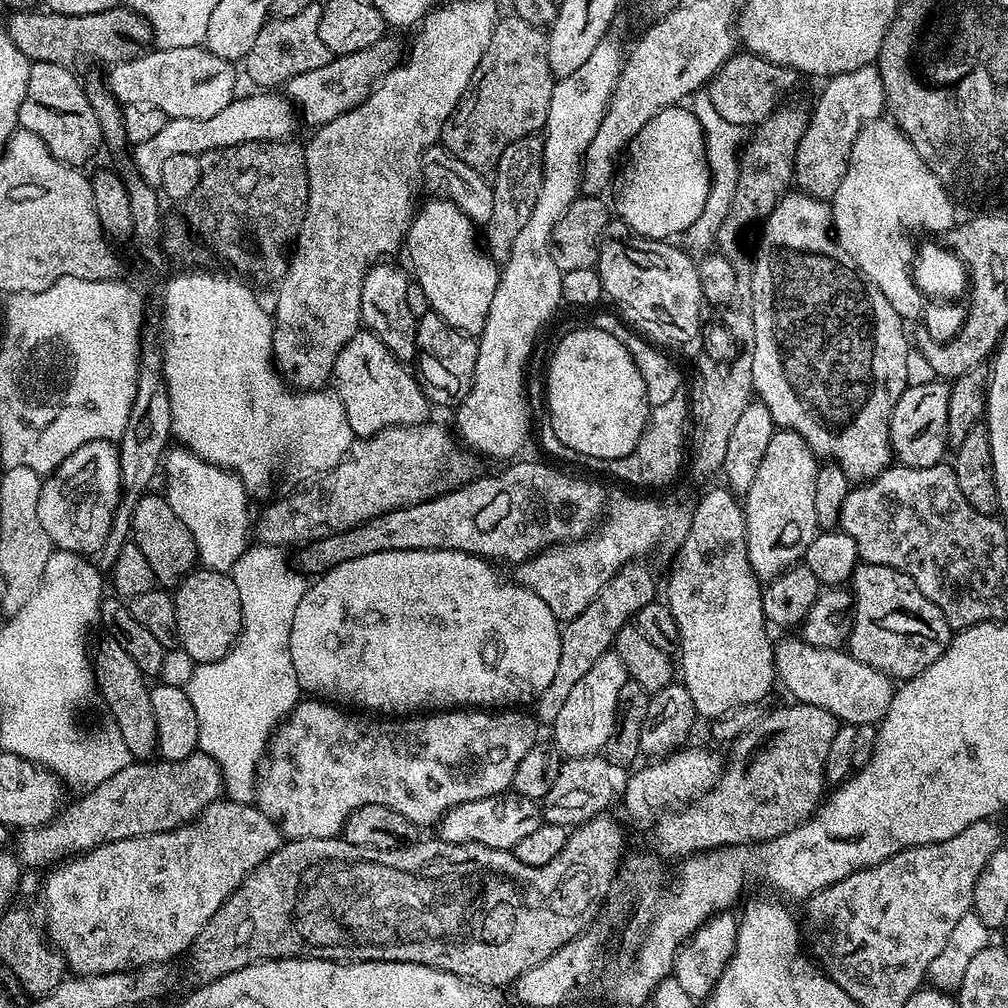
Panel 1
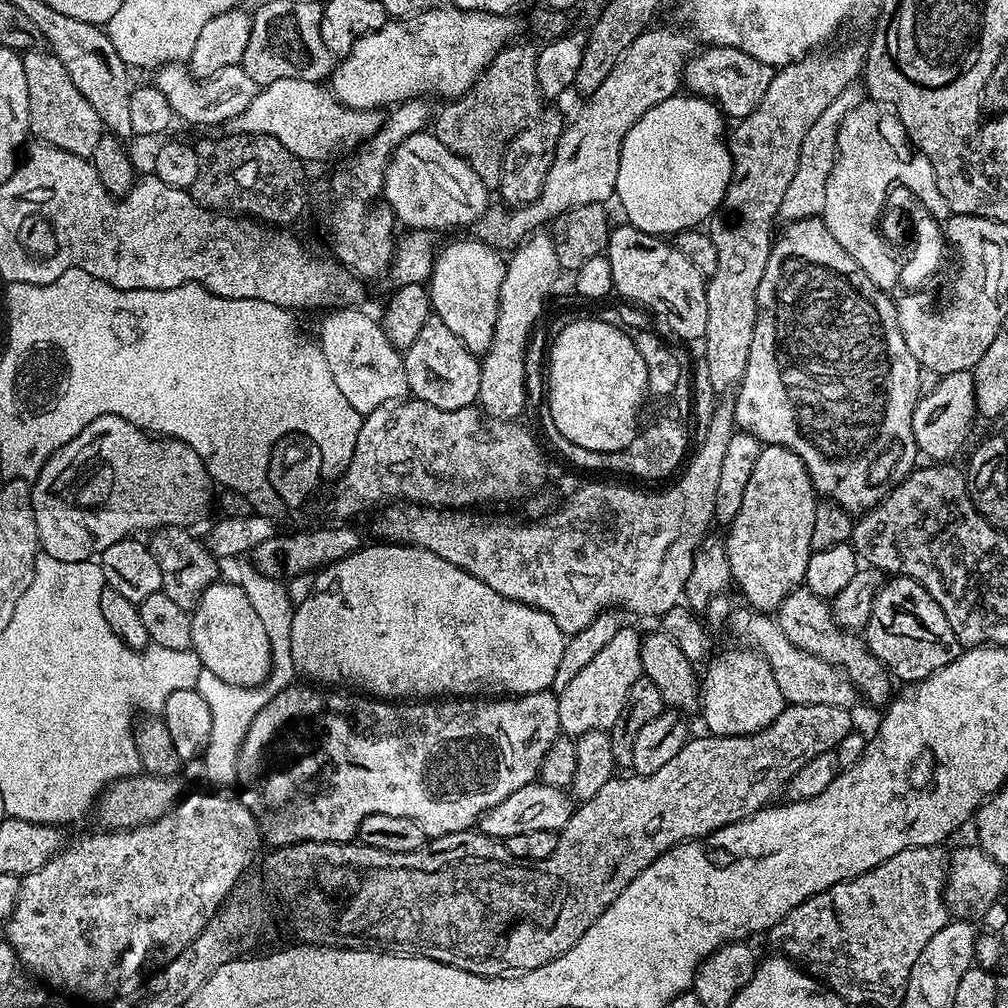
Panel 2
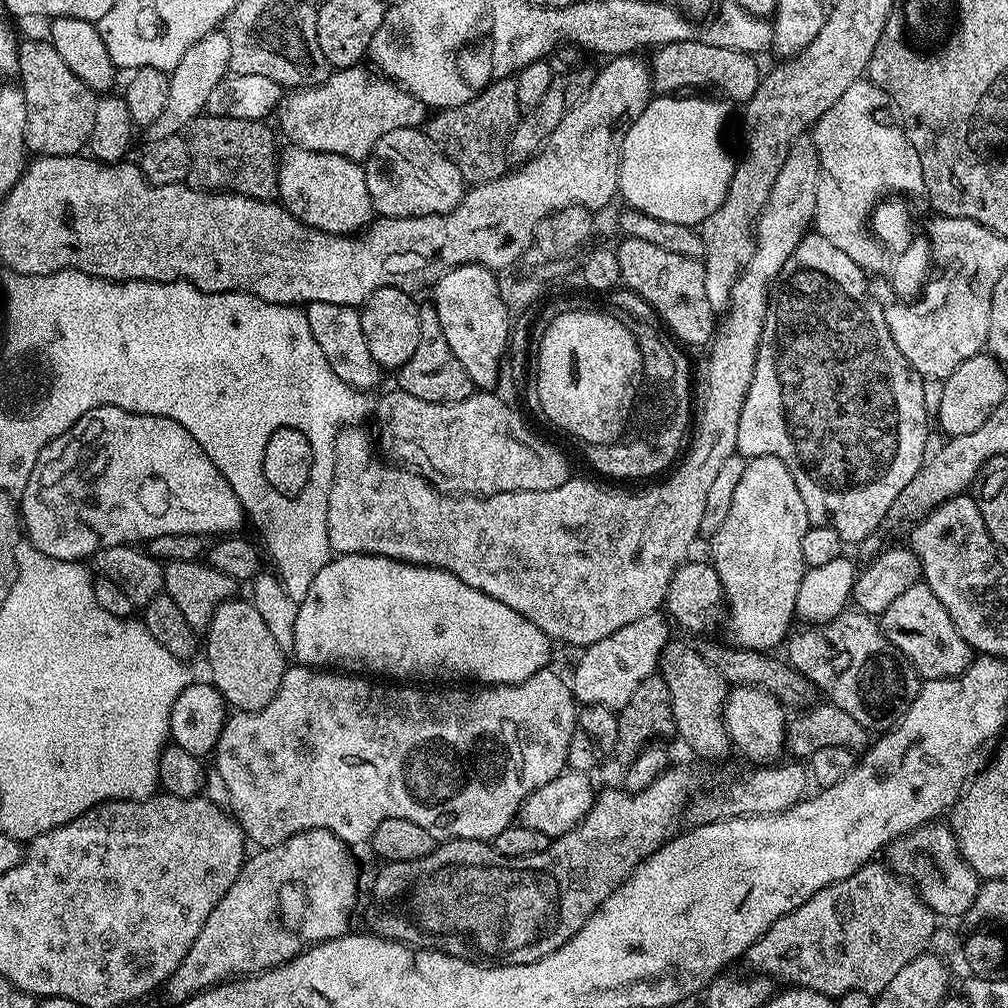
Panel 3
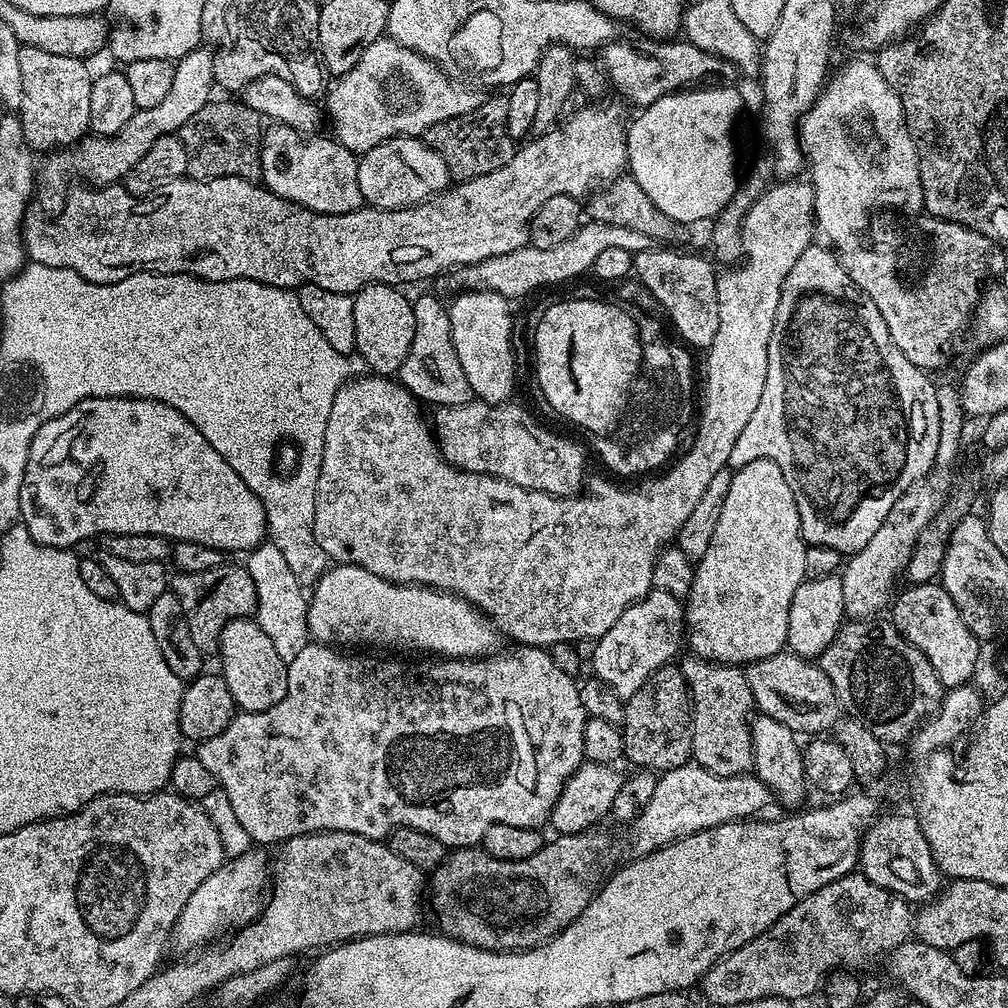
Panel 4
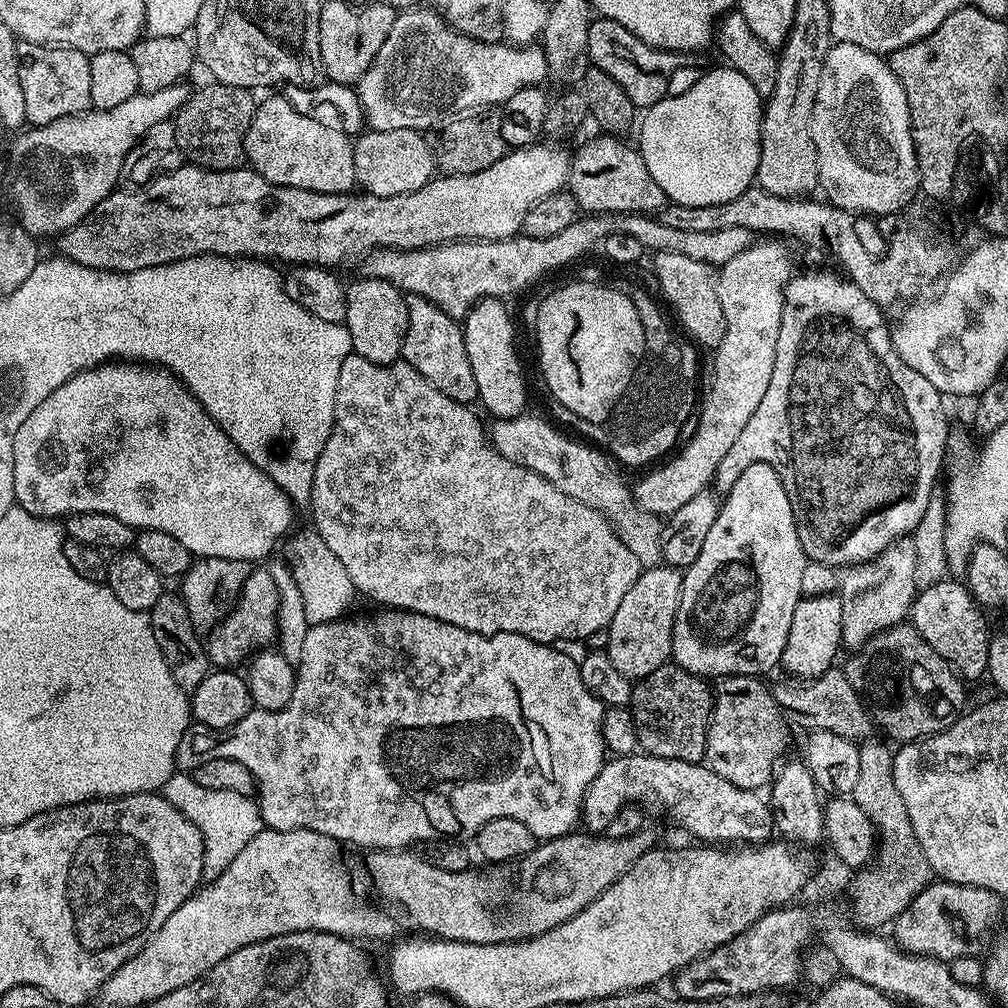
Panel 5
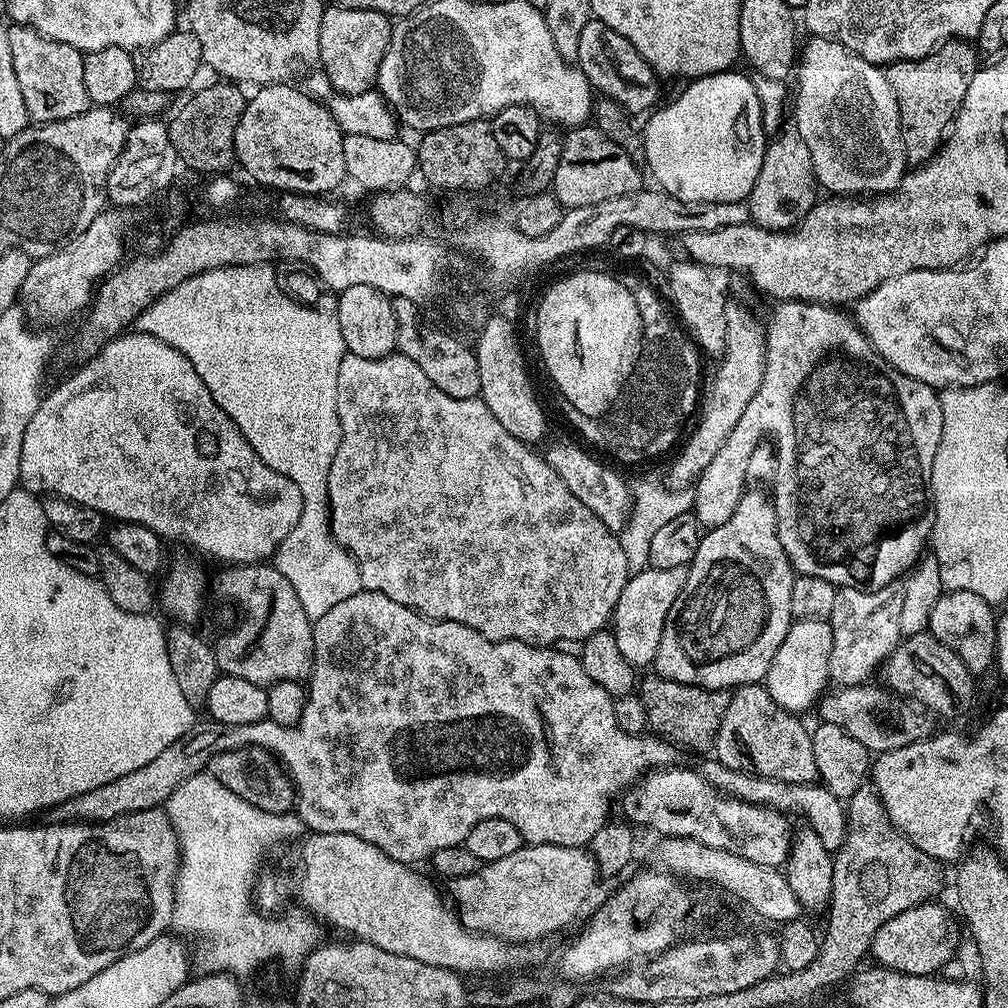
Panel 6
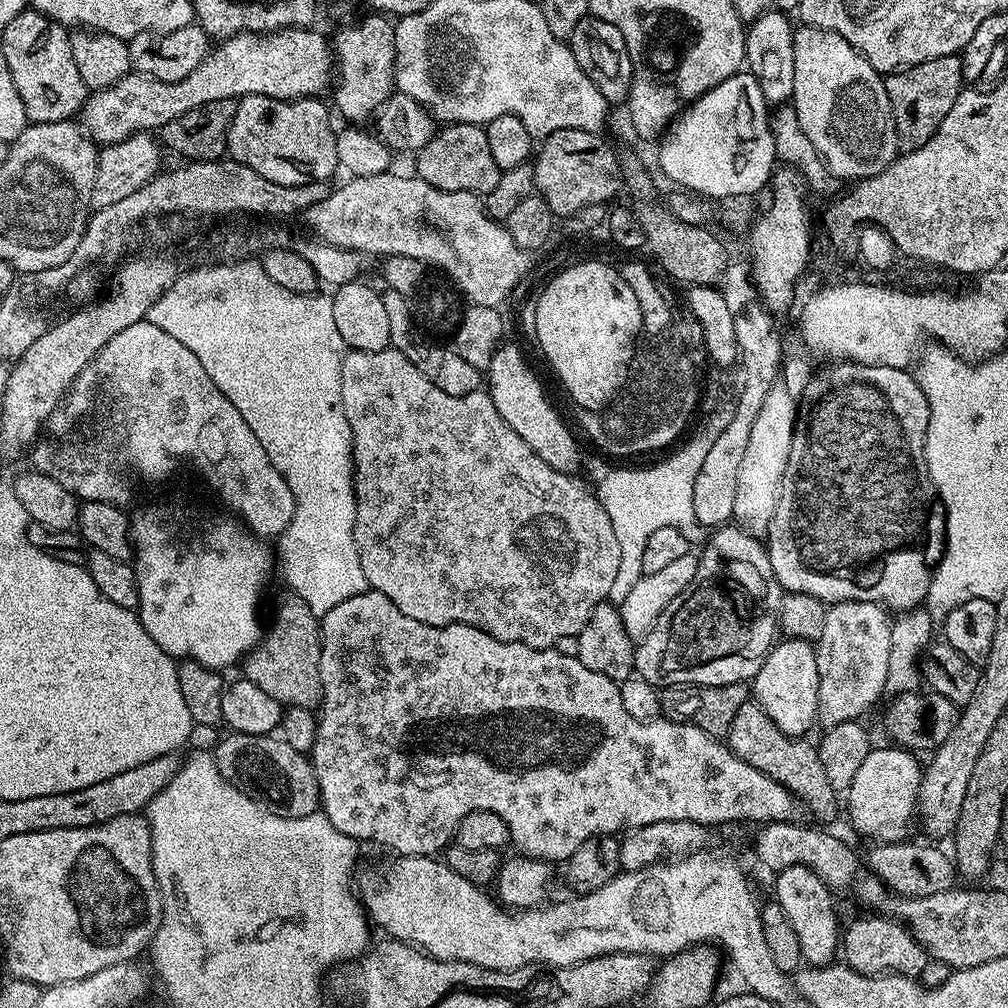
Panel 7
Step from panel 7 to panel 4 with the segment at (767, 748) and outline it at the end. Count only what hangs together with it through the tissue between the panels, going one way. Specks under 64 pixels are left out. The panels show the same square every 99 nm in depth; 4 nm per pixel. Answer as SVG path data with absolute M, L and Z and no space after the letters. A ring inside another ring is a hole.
M688 654L678 667L688 683L692 701L692 760L719 776L742 776L753 771L752 725L754 703L745 673L731 664L718 664L703 660L701 656Z

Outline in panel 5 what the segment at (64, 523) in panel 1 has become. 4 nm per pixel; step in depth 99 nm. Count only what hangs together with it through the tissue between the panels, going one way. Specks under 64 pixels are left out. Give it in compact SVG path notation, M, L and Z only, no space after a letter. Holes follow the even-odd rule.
M109 362L101 365L99 368L91 368L87 372L79 372L70 382L66 382L60 386L58 390L54 390L54 394L50 394L50 398L46 398L46 402L42 402L42 406L38 406L38 410L34 410L34 414L30 414L30 418L26 418L26 422L22 422L22 426L18 429L18 434L14 436L14 494L16 495L15 503L18 507L42 520L56 522L61 518L78 516L81 512L110 514L114 518L118 518L118 522L126 522L129 524L133 530L158 530L162 534L170 534L170 538L178 538L178 542L182 542L182 546L186 546L186 550L190 550L193 557L206 560L210 558L222 558L223 560L246 560L249 562L267 561L269 557L272 556L270 554L275 550L276 543L278 543L280 539L283 541L285 537L289 535L290 529L288 530L288 527L292 524L292 508L294 508L294 501L286 495L267 474L262 470L258 470L258 466L254 466L254 462L250 462L250 458L246 458L246 454L242 454L242 450L238 450L238 446L234 446L232 439L216 425L214 418L210 418L210 414L200 405L198 398L193 395L192 392L188 391L188 388L180 379L173 376L167 368L145 366L139 362Z

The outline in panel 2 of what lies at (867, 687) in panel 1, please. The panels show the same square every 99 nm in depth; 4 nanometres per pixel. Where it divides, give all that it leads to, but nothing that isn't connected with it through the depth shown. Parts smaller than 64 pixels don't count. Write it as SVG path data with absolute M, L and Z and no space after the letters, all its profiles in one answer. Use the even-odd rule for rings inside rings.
M751 606L743 607L736 608L729 614L728 628L736 635L737 645L750 648L753 652L763 655L774 674L774 682L778 682L778 690L782 690L788 704L829 704L846 709L853 707L852 703L858 700L858 693L840 669L794 646L794 642L790 642L786 634L782 634L780 625L771 615L758 612Z

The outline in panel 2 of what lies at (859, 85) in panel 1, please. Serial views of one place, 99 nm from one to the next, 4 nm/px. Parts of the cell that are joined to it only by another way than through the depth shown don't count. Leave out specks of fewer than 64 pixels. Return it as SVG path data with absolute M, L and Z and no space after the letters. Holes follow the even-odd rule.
M859 85L847 87L841 94L838 94L837 98L834 98L833 102L830 102L830 106L822 112L821 117L810 126L809 133L802 140L798 170L794 170L794 178L790 178L790 186L788 187L786 208L787 211L793 212L791 214L793 217L819 217L823 213L826 206L826 182L829 180L829 175L836 161L837 134L842 118L855 106L863 103L863 100L864 92Z

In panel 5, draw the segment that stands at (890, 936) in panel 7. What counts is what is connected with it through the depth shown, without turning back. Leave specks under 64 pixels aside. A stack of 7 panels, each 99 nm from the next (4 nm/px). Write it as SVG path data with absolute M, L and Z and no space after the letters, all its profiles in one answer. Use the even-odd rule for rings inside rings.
M937 879L926 885L918 898L914 898L914 902L910 902L910 906L906 906L906 910L902 910L895 920L895 943L915 956L932 956L945 962L960 960L970 955L972 944L978 943L999 922L1004 904L1005 901L997 892Z

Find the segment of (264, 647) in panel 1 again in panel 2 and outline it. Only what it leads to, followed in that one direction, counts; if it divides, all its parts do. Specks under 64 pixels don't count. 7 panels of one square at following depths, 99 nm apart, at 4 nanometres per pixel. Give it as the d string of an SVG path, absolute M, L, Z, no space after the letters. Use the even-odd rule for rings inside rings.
M221 556L217 559L221 579L246 590L250 604L262 620L267 632L267 640L271 644L272 668L268 677L257 687L234 686L223 682L212 671L201 669L195 689L202 694L203 700L210 706L211 732L208 744L202 754L207 776L220 786L232 786L236 781L237 754L240 752L246 730L258 714L284 688L296 678L293 655L290 654L290 626L294 605L289 598L287 587L279 580L266 578L252 564L251 559L244 556Z

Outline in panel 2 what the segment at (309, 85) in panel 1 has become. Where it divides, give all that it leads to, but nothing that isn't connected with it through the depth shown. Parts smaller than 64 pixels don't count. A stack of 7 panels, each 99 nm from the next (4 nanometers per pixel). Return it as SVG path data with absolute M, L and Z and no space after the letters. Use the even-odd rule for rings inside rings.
M429 6L425 8L423 12L413 12L412 15L407 18L389 19L388 23L383 24L377 32L371 32L368 36L362 37L362 39L348 51L347 56L339 61L338 66L333 67L330 77L331 91L343 97L353 108L370 108L373 110L379 109L381 107L379 104L392 106L397 102L403 102L413 98L433 98L432 96L445 96L443 99L451 102L455 100L457 96L466 95L474 86L474 82L483 76L484 71L488 69L493 58L519 37L516 35L520 32L520 24L514 17L515 15L512 14L501 14L498 12L475 12L472 8L458 8L455 6L435 8L435 6Z

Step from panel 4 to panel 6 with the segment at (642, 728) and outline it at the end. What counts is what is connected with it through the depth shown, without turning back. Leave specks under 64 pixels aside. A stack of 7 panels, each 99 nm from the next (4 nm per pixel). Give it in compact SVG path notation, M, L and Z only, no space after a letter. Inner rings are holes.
M655 674L639 681L638 695L642 706L646 706L649 729L677 749L689 748L692 752L709 751L715 745L722 714L730 706L730 695L723 688L703 688Z

